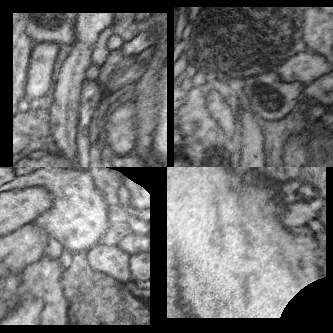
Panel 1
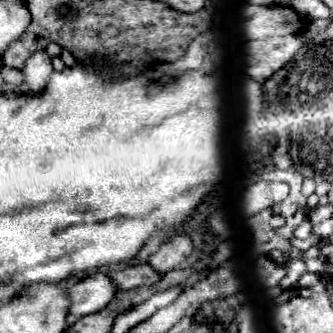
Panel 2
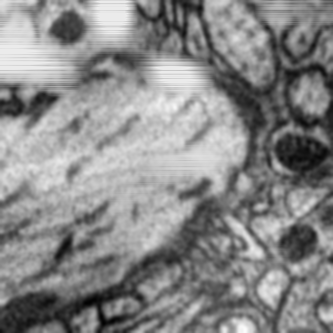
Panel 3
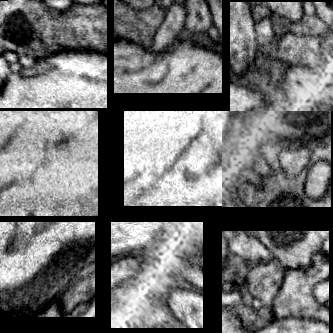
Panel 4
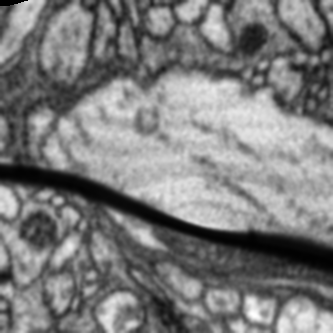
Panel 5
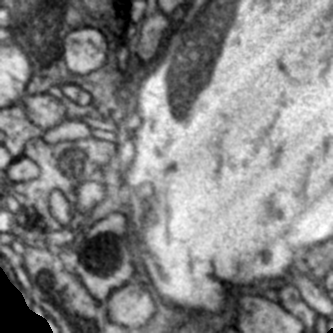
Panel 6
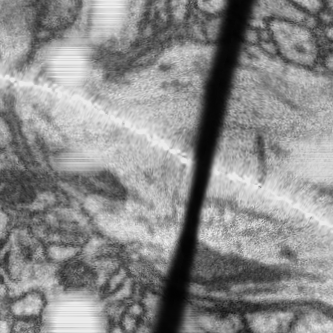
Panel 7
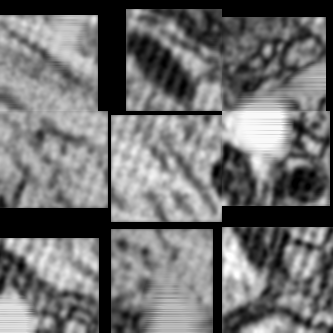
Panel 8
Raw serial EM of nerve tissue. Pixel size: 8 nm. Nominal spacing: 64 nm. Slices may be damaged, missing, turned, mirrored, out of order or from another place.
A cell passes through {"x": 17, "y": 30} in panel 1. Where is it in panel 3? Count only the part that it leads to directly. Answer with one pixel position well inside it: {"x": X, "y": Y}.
{"x": 298, "y": 314}

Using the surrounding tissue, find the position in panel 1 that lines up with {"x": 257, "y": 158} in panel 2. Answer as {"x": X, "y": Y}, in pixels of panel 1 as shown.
{"x": 251, "y": 97}

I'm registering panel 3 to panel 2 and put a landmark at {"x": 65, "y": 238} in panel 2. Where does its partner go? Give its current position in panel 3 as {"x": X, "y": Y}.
{"x": 67, "y": 262}

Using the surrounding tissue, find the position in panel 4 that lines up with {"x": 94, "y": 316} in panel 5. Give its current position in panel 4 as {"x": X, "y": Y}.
{"x": 239, "y": 327}

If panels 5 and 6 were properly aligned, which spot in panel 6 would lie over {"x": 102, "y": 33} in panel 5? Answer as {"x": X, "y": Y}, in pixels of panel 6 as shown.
{"x": 288, "y": 300}

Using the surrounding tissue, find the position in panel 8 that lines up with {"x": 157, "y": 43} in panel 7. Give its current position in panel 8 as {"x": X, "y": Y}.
{"x": 133, "y": 303}

